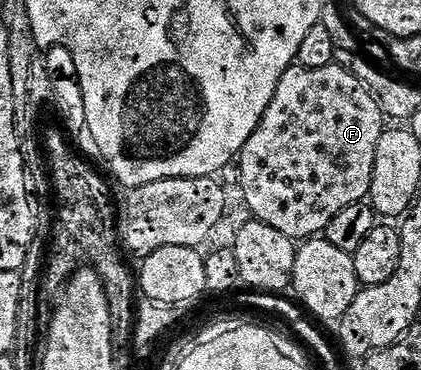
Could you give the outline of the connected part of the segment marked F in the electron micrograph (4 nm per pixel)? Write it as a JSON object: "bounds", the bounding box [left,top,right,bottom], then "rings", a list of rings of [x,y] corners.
{"bounds":[239,66,387,241],"rings":[[[291,66],[287,73],[279,81],[279,89],[275,89],[275,97],[271,97],[271,105],[267,105],[267,113],[263,113],[263,121],[251,133],[247,145],[243,145],[239,156],[241,163],[241,195],[245,198],[245,203],[249,206],[249,211],[254,220],[259,223],[271,225],[271,229],[279,229],[288,239],[294,241],[304,241],[320,236],[335,221],[336,215],[343,213],[347,205],[355,205],[362,202],[368,196],[371,189],[371,173],[375,169],[375,145],[379,145],[379,137],[387,129],[387,117],[381,112],[381,106],[377,103],[377,98],[373,92],[366,87],[359,77],[352,75],[347,68],[324,67],[323,69],[307,69],[306,67]]]}

